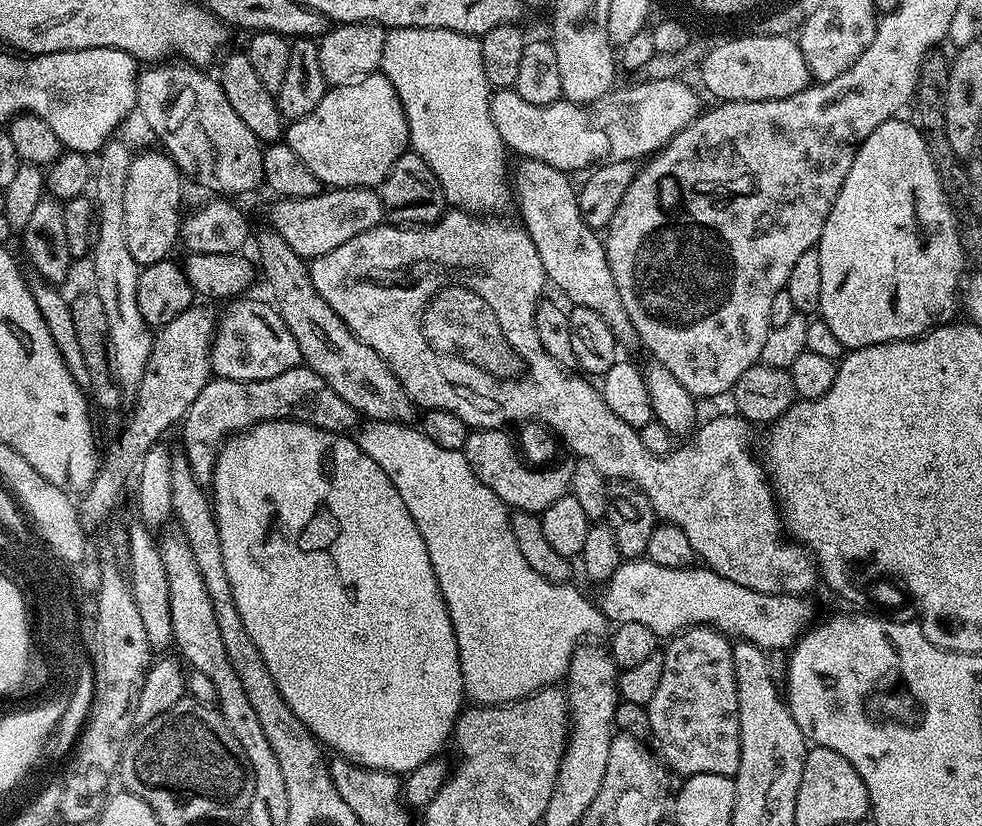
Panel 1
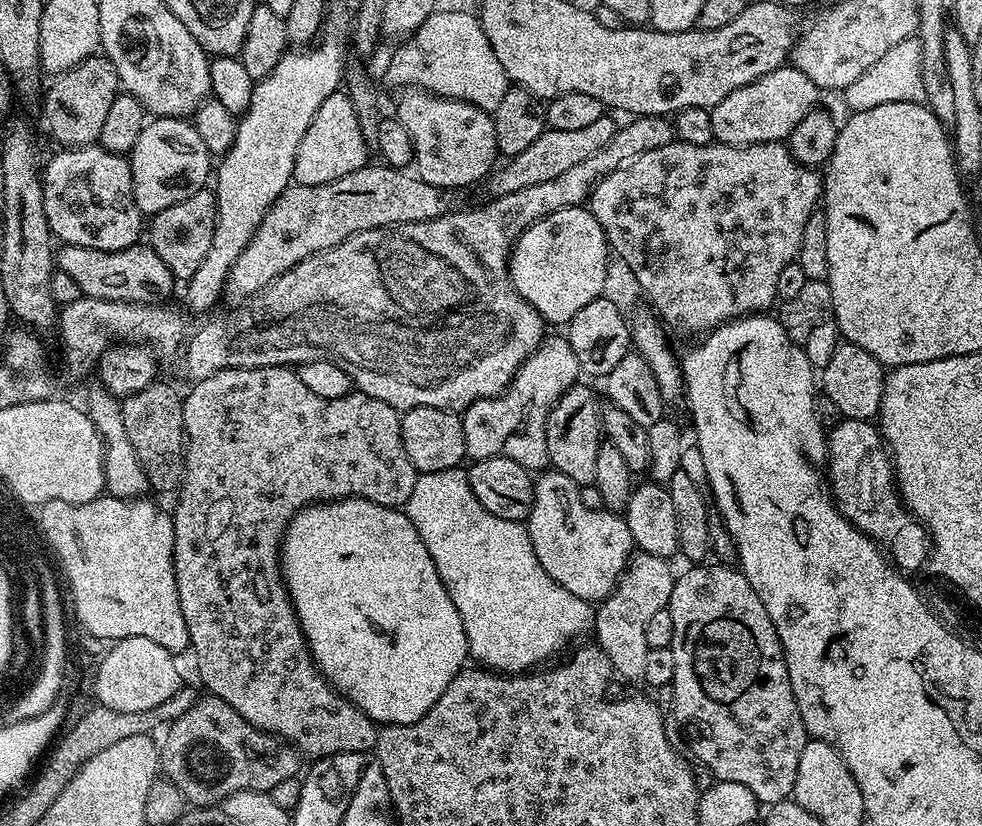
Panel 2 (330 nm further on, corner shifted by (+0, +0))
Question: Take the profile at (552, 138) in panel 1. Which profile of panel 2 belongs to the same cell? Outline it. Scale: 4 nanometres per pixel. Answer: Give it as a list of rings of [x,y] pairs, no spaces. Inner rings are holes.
[[[787,64],[770,74],[763,75],[754,83],[739,87],[722,102],[711,108],[710,126],[714,137],[722,144],[765,144],[766,142],[787,141],[788,135],[817,107],[818,87],[808,79],[804,72],[793,65]]]

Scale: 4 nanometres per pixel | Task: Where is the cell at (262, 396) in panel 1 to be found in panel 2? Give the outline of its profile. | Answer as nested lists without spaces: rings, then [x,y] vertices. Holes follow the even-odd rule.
[[[288,366],[278,368],[223,368],[221,372],[210,372],[199,377],[200,380],[184,401],[184,476],[180,479],[176,512],[171,513],[174,526],[174,550],[172,561],[178,582],[178,602],[182,606],[182,618],[186,618],[186,630],[190,641],[191,655],[196,655],[196,664],[200,667],[200,680],[208,687],[207,691],[220,700],[224,700],[246,722],[255,728],[261,728],[272,736],[293,745],[297,752],[305,757],[319,758],[333,756],[343,752],[371,753],[376,746],[378,726],[362,710],[341,696],[320,674],[319,668],[312,660],[312,652],[288,596],[288,588],[284,585],[284,575],[280,573],[280,545],[288,522],[293,520],[297,512],[309,504],[319,504],[330,500],[344,500],[347,496],[366,498],[370,502],[378,502],[382,506],[400,508],[407,505],[414,482],[417,478],[416,467],[406,454],[406,446],[402,442],[400,429],[401,413],[378,398],[370,398],[362,391],[353,390],[342,398],[318,398],[302,382],[299,371]]]

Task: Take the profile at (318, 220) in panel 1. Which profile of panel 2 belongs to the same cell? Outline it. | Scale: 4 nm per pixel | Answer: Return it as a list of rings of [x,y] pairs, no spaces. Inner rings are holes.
[[[605,114],[602,118],[598,118],[598,122],[578,130],[548,128],[542,134],[538,134],[538,138],[534,138],[534,142],[530,142],[530,146],[526,146],[522,154],[507,157],[503,161],[504,165],[501,163],[493,167],[486,177],[489,192],[487,195],[495,198],[514,194],[514,190],[526,190],[526,186],[539,186],[541,182],[550,182],[553,178],[558,178],[558,174],[563,174],[571,167],[578,166],[578,162],[590,158],[590,154],[602,150],[602,146],[606,146],[606,142],[614,138],[617,127],[617,121],[612,121],[611,115]]]

